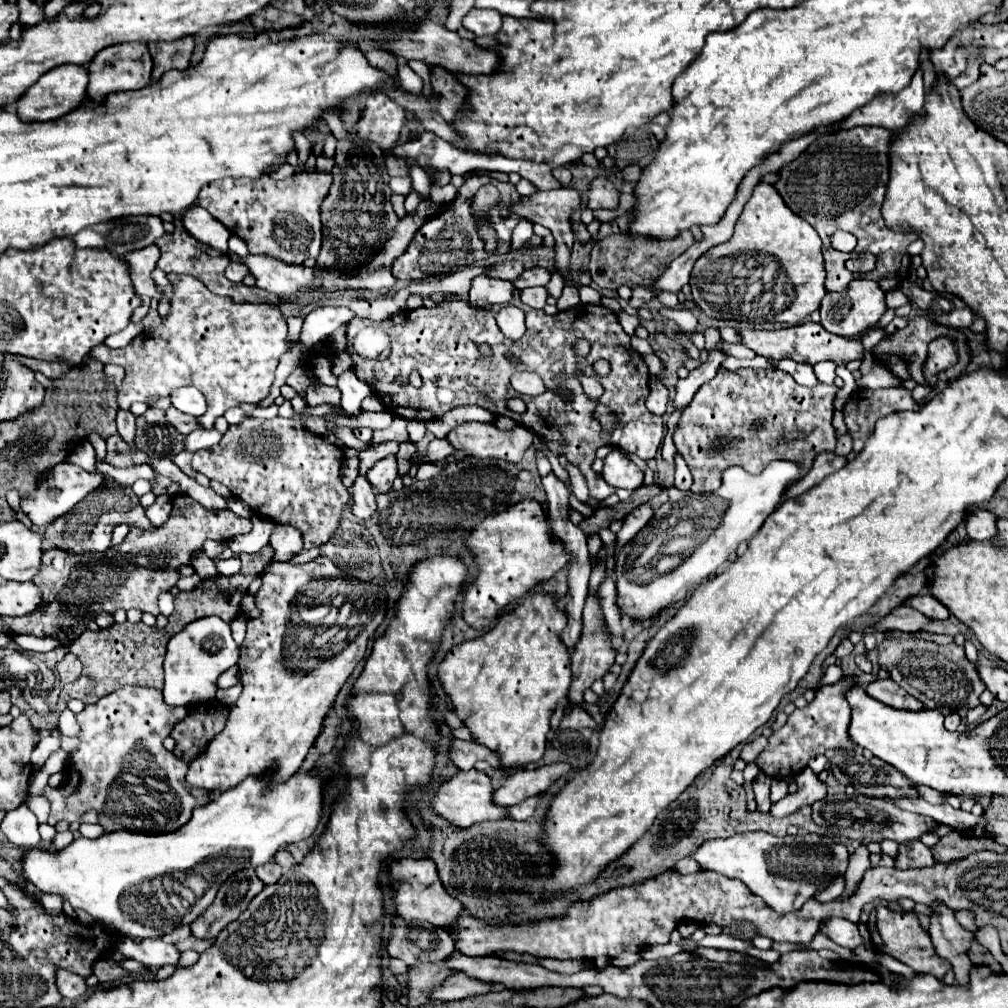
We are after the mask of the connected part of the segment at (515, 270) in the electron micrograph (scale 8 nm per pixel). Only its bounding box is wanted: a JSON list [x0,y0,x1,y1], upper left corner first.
[488,260,526,280]

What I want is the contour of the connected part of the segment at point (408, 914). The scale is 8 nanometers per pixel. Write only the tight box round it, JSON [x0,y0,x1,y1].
[390,858,464,928]

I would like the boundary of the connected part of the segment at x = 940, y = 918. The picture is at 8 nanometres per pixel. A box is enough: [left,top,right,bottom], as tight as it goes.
[928,902,974,984]

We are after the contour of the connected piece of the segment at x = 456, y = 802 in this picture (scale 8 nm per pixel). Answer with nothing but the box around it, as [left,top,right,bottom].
[432,768,508,828]

